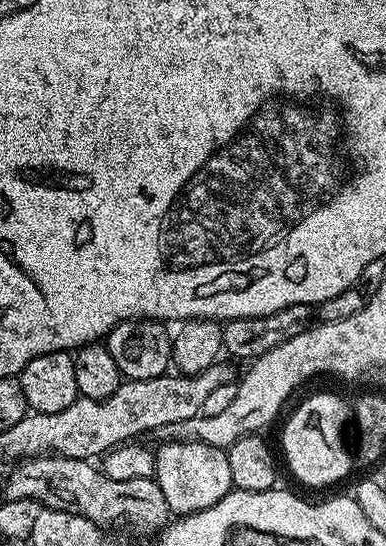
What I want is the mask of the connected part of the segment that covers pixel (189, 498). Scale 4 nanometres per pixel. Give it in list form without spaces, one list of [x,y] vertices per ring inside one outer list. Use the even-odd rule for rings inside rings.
[[[165,441],[155,450],[156,476],[154,480],[166,495],[169,514],[188,517],[206,507],[214,507],[233,490],[230,479],[230,459],[225,450],[210,447],[201,441]]]

